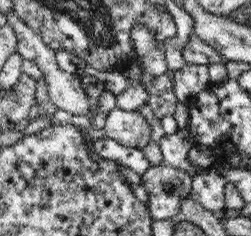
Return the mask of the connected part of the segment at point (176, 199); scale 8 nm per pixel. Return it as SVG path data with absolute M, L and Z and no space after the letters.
M152 166L141 175L148 193L145 205L153 220L175 218L181 199L190 196L192 173L172 166Z

